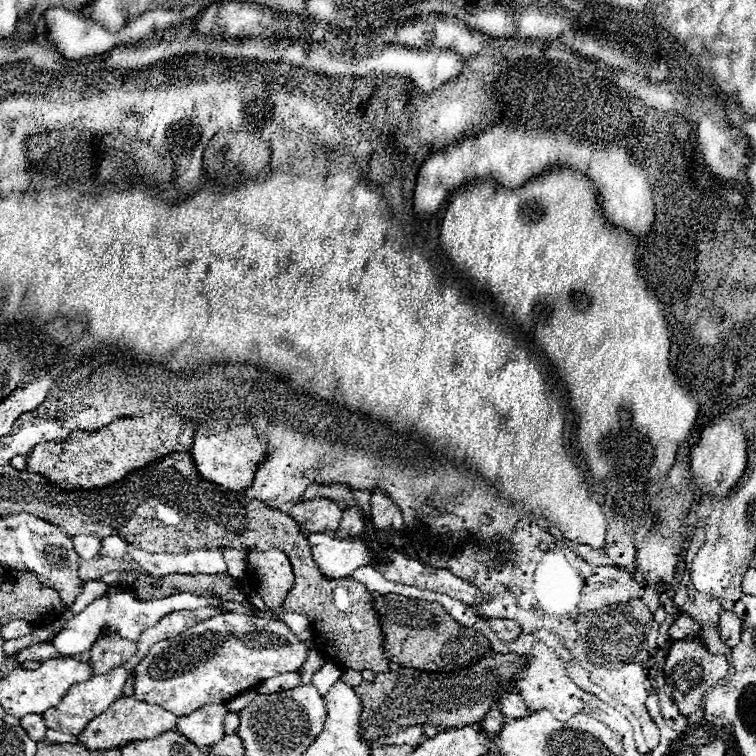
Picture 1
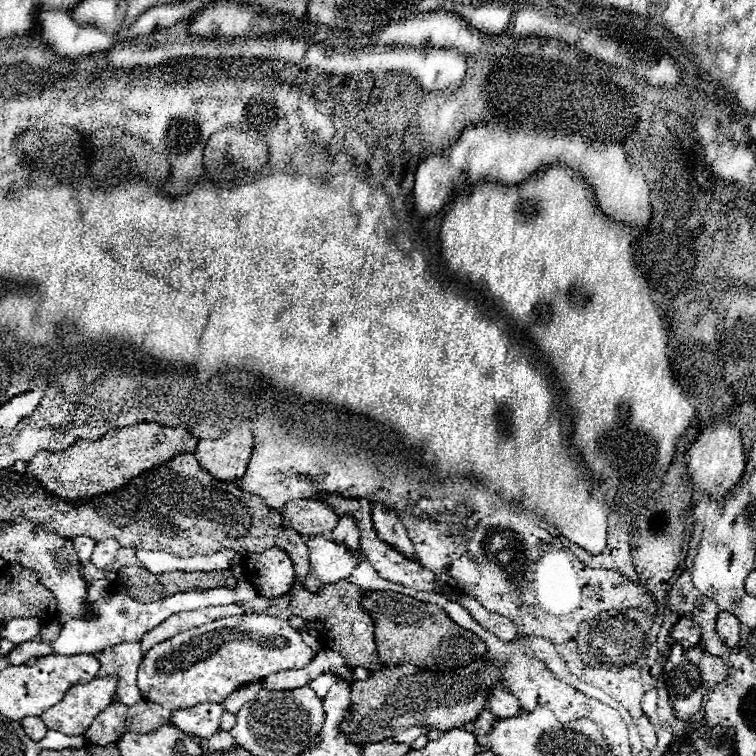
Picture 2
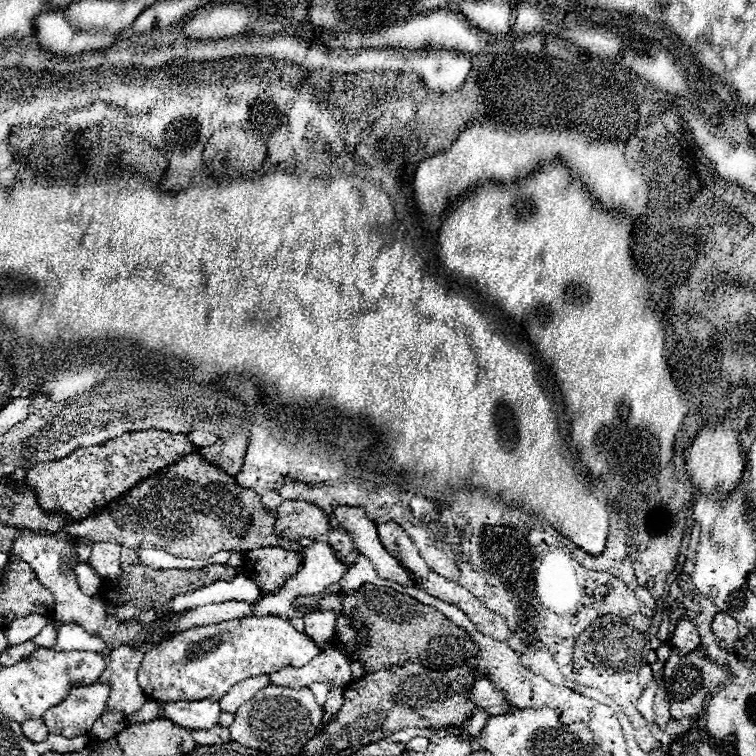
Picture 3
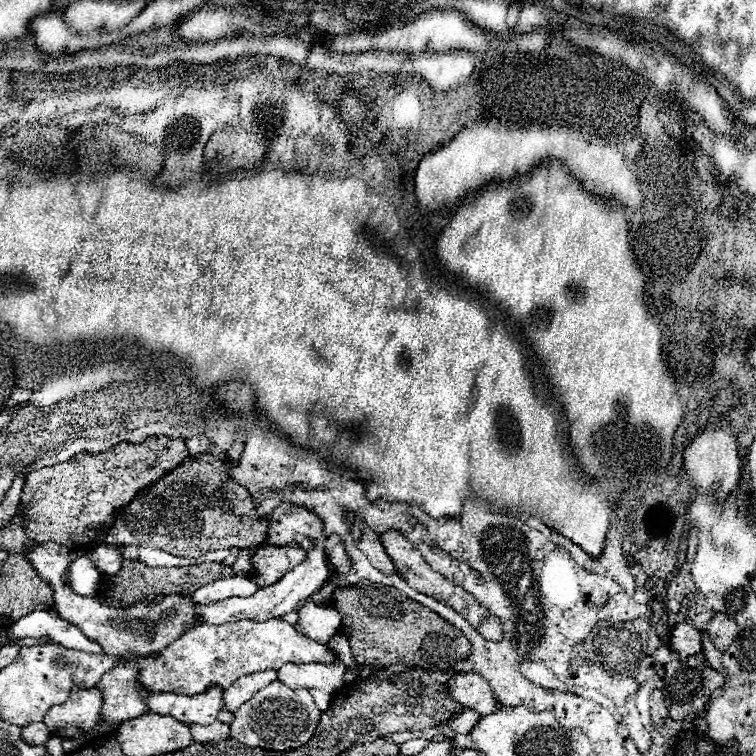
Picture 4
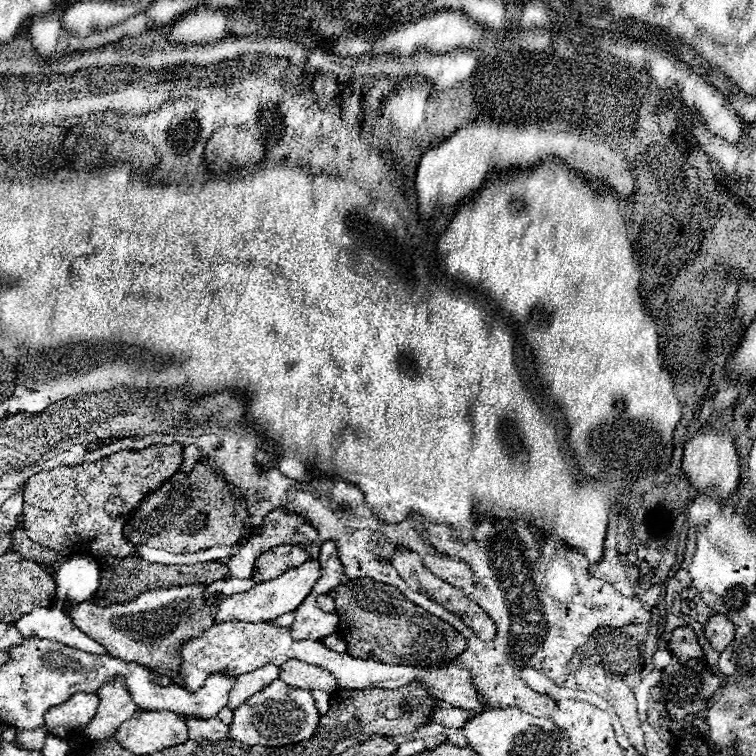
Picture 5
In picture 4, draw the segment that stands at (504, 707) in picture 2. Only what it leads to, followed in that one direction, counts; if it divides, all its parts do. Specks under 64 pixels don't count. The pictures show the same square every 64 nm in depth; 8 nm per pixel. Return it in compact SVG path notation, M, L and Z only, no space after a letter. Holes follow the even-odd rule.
M466 672L466 674L450 680L448 688L450 688L450 696L454 700L464 704L464 708L476 710L482 716L488 716L490 712L496 712L500 708L488 682L474 672Z

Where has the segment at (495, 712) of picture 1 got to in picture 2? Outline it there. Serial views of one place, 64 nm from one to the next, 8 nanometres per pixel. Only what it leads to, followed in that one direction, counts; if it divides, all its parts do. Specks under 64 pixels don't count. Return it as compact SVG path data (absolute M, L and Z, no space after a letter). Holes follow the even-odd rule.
M484 710L484 712L478 716L478 720L474 720L474 734L476 734L476 736L488 734L488 732L494 728L496 720L498 720L498 718L496 718L490 710Z

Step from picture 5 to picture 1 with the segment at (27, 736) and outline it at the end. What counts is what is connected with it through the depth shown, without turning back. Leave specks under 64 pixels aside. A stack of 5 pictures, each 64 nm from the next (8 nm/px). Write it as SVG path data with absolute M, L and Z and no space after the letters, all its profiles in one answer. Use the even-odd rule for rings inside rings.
M26 714L20 718L20 724L32 740L36 740L36 742L44 740L44 734L48 728L46 728L46 720L40 714Z

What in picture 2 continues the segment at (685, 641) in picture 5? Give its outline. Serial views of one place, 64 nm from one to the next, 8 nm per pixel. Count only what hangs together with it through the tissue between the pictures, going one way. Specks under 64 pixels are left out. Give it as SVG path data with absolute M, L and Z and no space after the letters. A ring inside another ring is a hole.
M678 620L674 628L670 630L670 636L680 642L684 648L686 646L696 646L700 642L700 628L692 620Z

